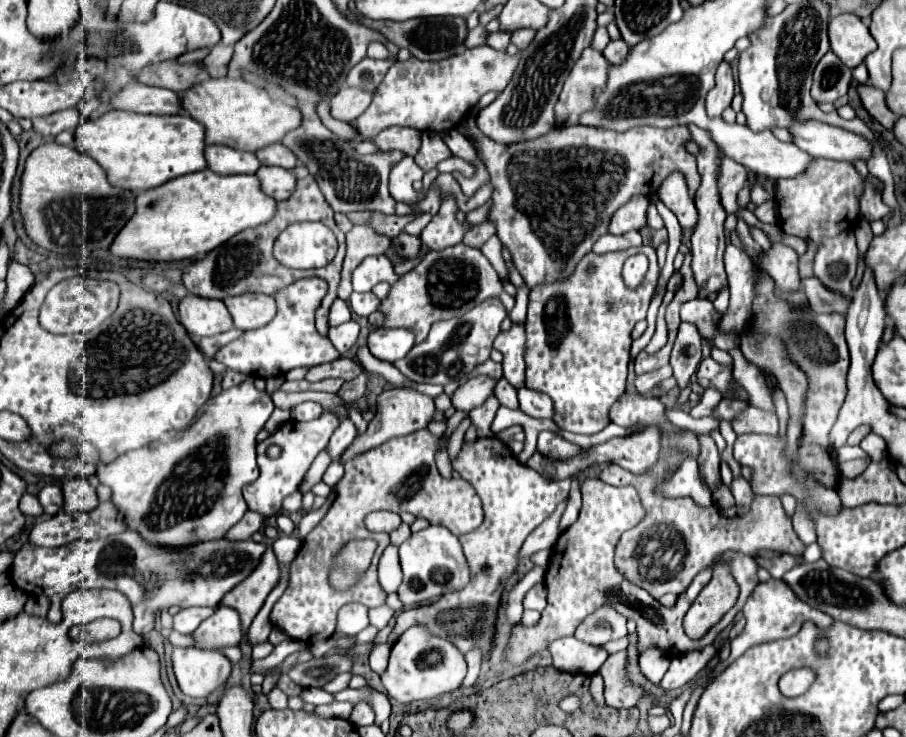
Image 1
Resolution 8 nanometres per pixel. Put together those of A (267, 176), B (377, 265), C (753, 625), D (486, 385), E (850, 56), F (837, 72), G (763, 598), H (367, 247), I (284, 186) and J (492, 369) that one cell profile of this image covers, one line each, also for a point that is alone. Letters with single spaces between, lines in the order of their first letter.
A I
B
C G
D
E
F
H
J

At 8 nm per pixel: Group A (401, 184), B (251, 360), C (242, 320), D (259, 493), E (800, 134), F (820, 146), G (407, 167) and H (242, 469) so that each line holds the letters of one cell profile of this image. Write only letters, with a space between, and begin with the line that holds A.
A G
B
C
D
E F
H

